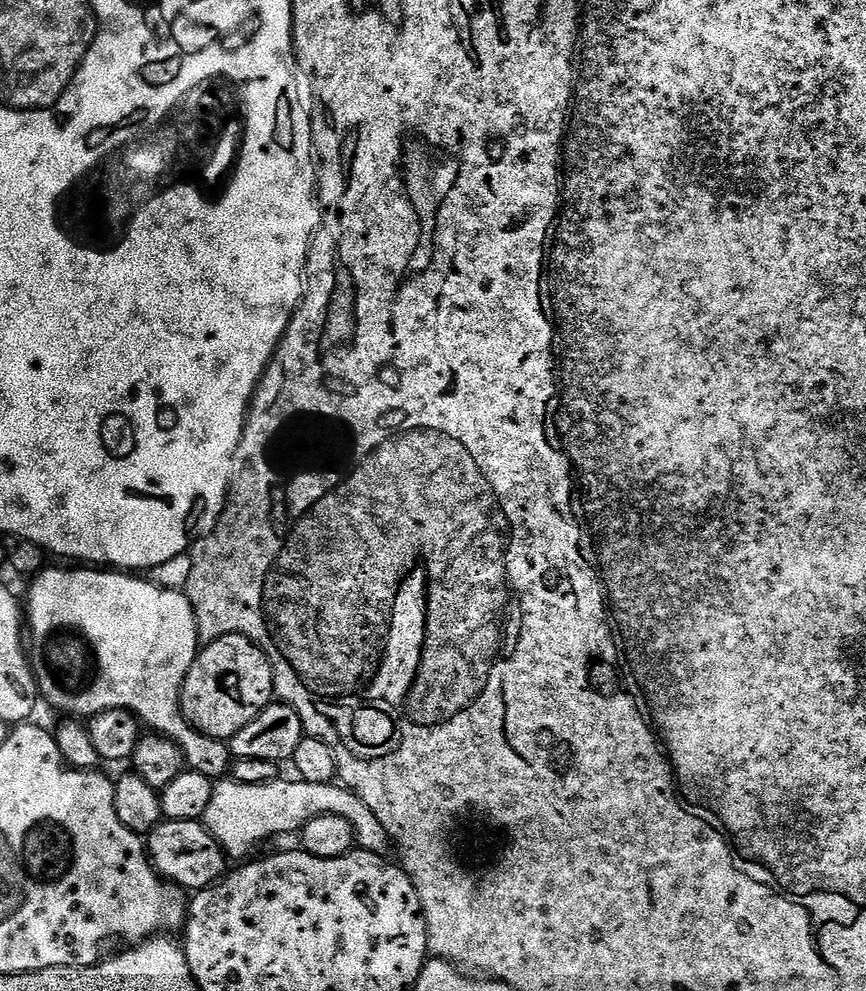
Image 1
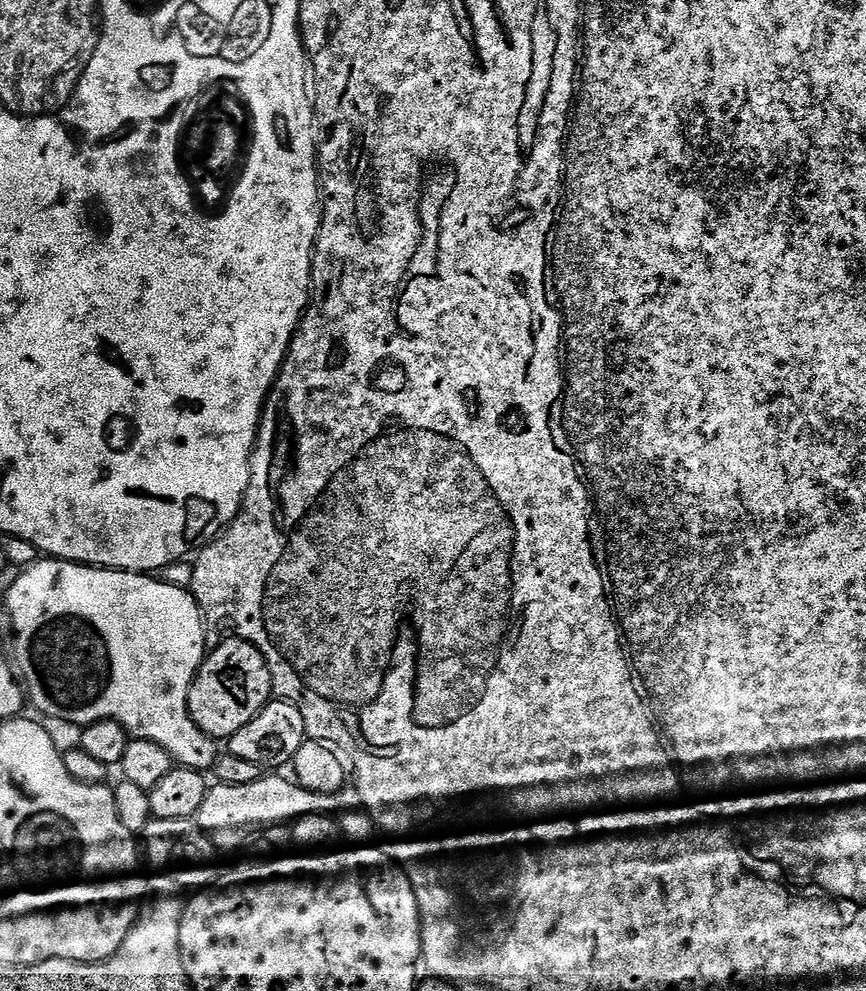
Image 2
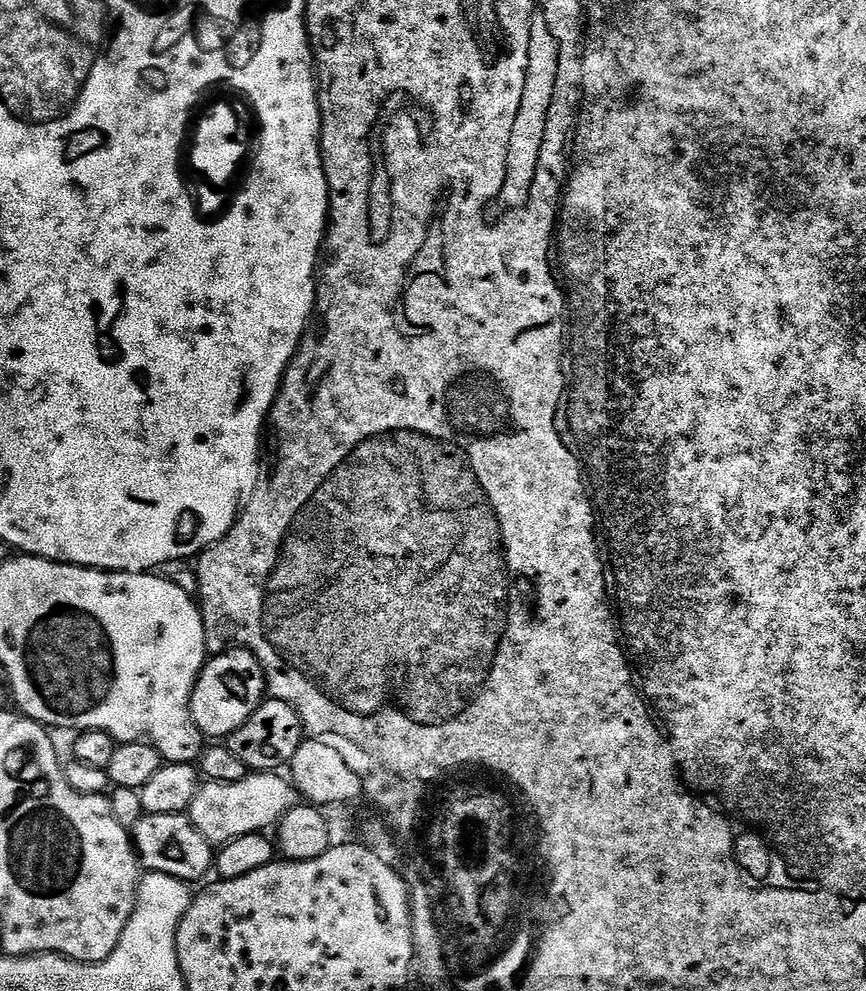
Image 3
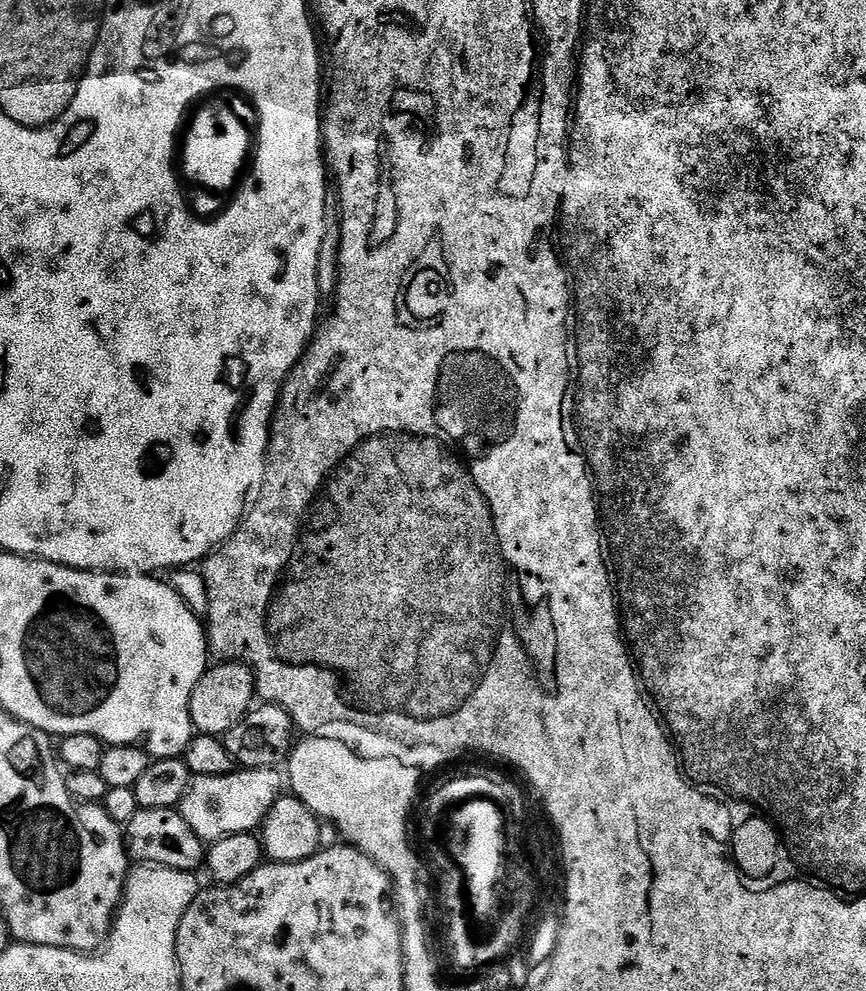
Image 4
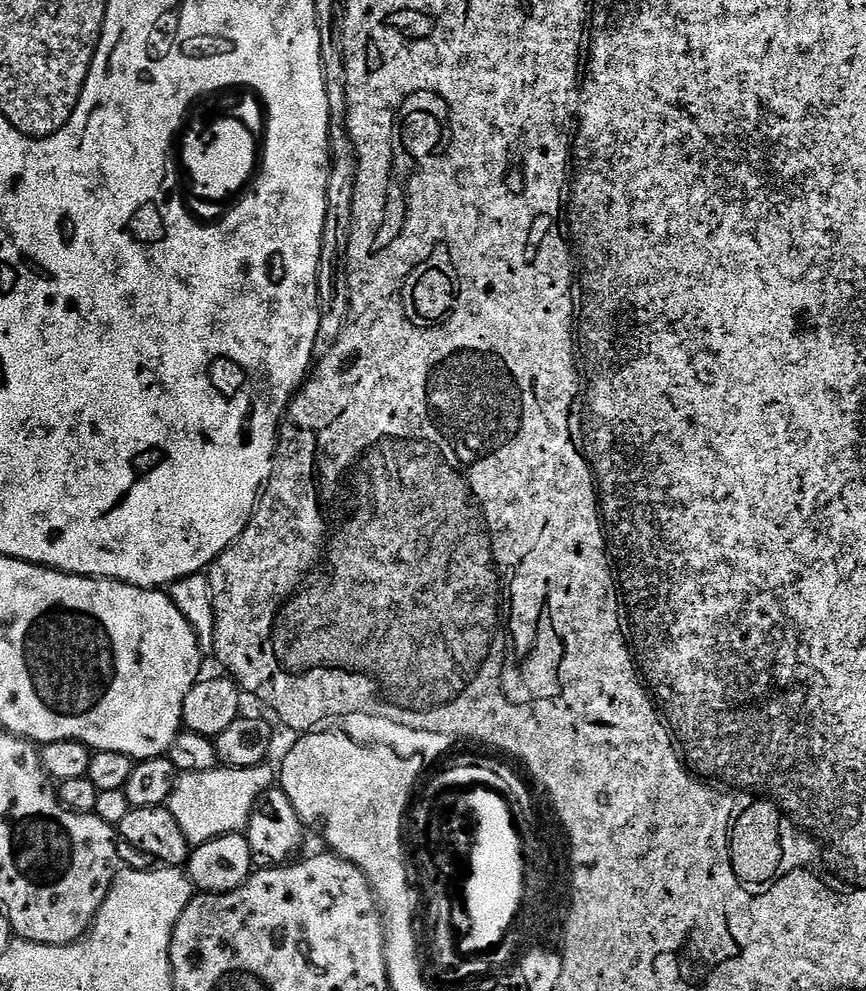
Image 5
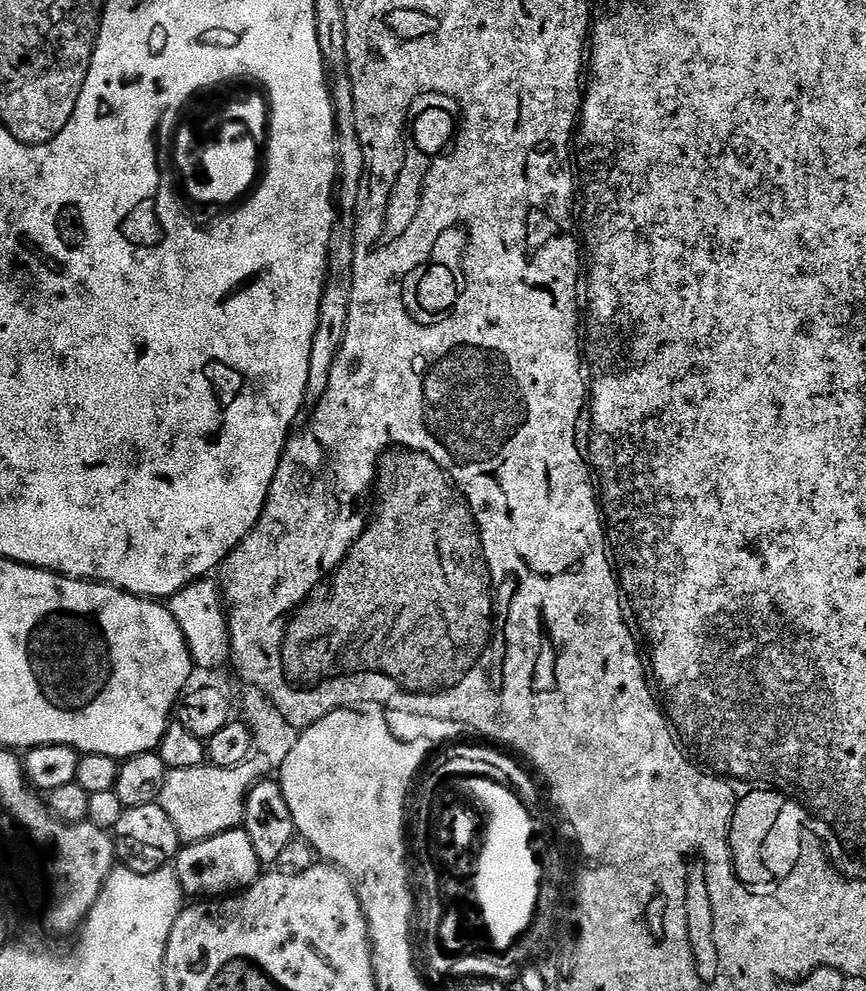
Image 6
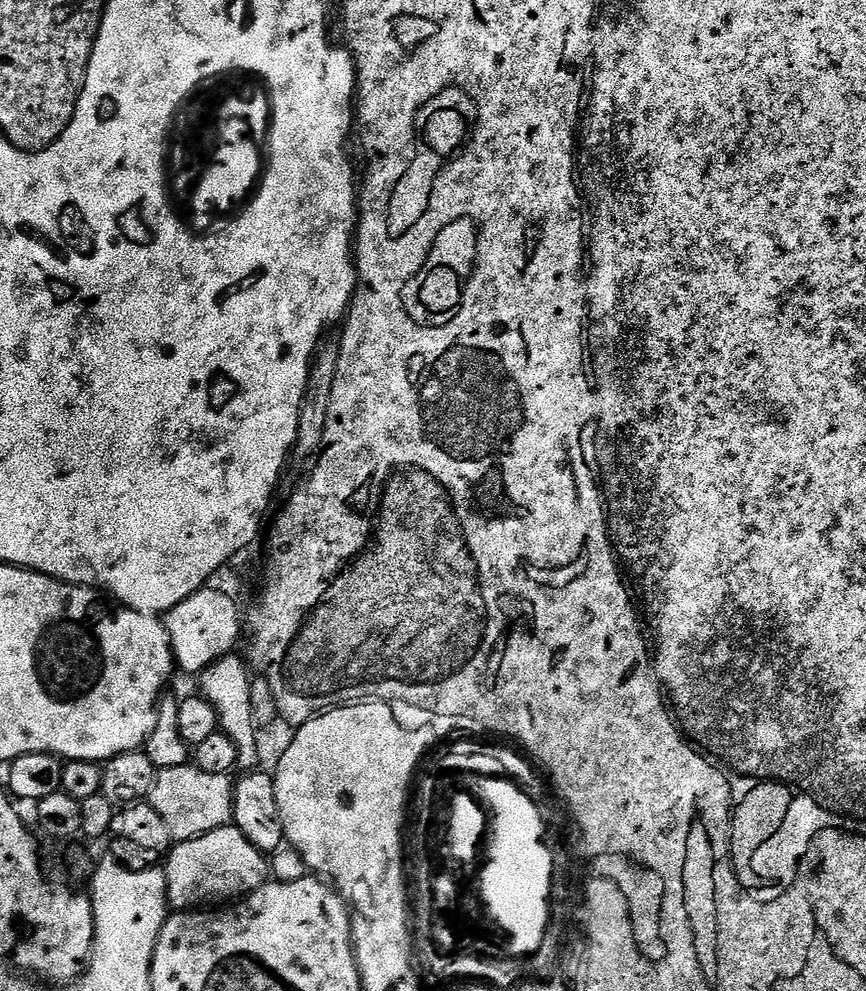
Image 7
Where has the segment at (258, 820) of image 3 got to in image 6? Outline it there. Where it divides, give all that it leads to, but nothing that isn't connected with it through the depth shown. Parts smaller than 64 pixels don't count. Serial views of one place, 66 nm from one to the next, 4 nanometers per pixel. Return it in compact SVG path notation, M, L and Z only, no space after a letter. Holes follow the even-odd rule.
M258 752L233 768L174 768L162 786L158 803L162 810L166 810L170 822L174 822L174 830L178 830L181 841L185 845L197 844L223 832L239 829L244 823L248 792L273 770L269 759Z

